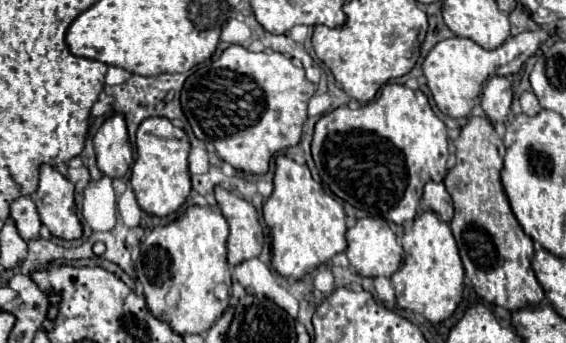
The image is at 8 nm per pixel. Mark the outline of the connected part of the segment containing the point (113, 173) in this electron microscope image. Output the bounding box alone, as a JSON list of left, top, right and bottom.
[94,114,134,178]

